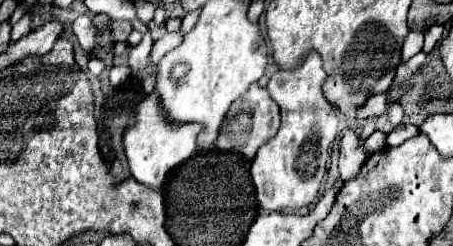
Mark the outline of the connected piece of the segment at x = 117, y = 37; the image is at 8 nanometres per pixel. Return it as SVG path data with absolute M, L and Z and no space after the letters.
M111 20L110 29L114 42L125 42L132 32L133 26L128 20Z

